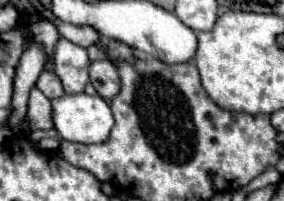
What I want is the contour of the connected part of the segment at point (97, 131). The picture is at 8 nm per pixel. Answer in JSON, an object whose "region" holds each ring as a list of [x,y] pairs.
{"region":[[[63,94],[51,100],[53,124],[63,140],[99,144],[107,140],[113,126],[113,114],[109,104],[99,96]]]}

